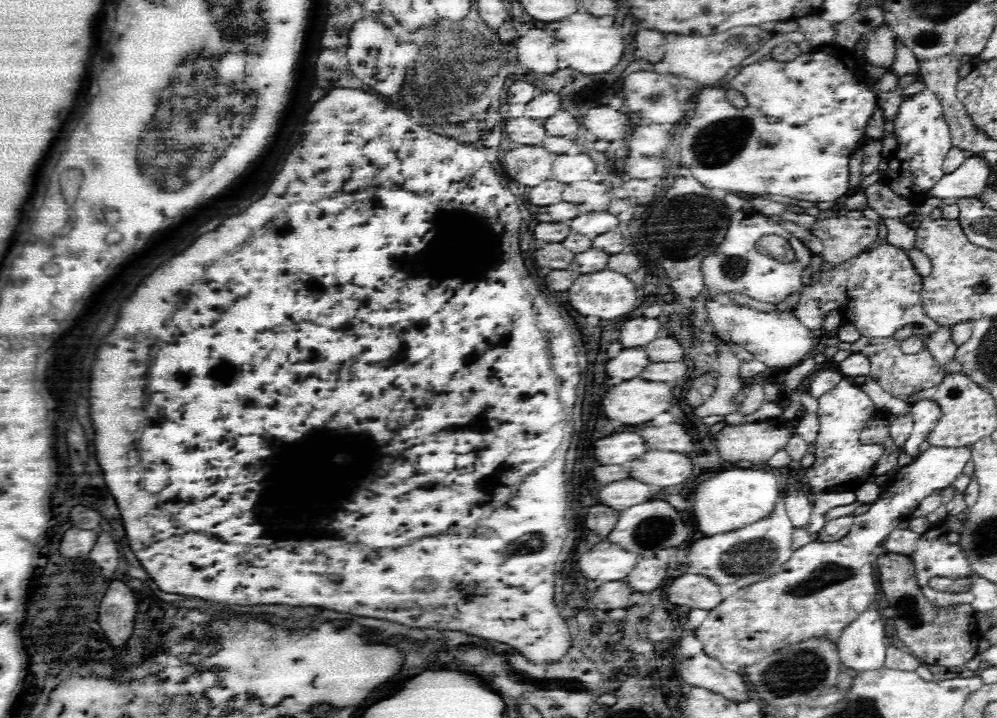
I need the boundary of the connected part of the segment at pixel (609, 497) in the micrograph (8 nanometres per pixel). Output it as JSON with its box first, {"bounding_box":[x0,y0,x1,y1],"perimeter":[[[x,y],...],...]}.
{"bounding_box":[600,478,652,510],"perimeter":[[[632,478],[618,480],[612,484],[606,484],[600,490],[600,502],[604,502],[610,508],[616,508],[616,510],[626,510],[634,504],[648,502],[652,496],[650,490],[652,488],[648,484],[642,484],[642,482],[632,480]]]}

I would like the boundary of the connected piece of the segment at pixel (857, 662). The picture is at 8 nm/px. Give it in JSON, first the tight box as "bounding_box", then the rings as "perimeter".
{"bounding_box":[836,606,886,674],"perimeter":[[[872,606],[870,610],[862,612],[840,636],[836,648],[840,662],[854,670],[856,674],[880,670],[884,668],[886,660],[886,634],[884,634],[884,620],[876,616],[878,608]]]}

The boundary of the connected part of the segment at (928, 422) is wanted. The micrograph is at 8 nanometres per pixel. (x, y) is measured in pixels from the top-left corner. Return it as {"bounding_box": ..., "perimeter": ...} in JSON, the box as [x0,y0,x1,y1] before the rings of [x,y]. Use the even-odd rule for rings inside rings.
{"bounding_box":[902,400,942,456],"perimeter":[[[920,400],[920,402],[912,404],[910,414],[914,418],[914,426],[912,426],[910,436],[902,444],[902,448],[904,448],[906,454],[918,456],[918,452],[922,450],[924,440],[928,436],[932,436],[934,428],[938,428],[938,422],[942,418],[942,410],[934,400]]]}

